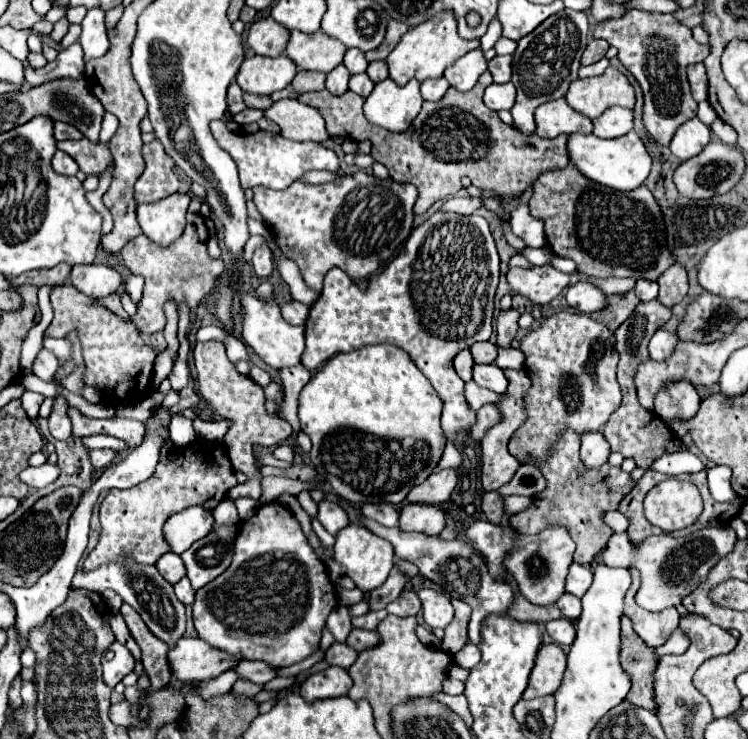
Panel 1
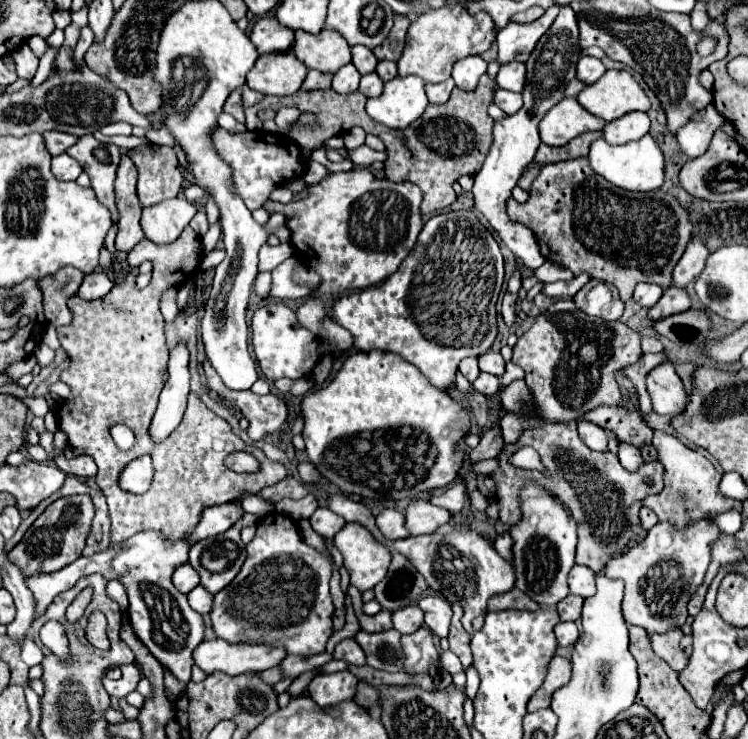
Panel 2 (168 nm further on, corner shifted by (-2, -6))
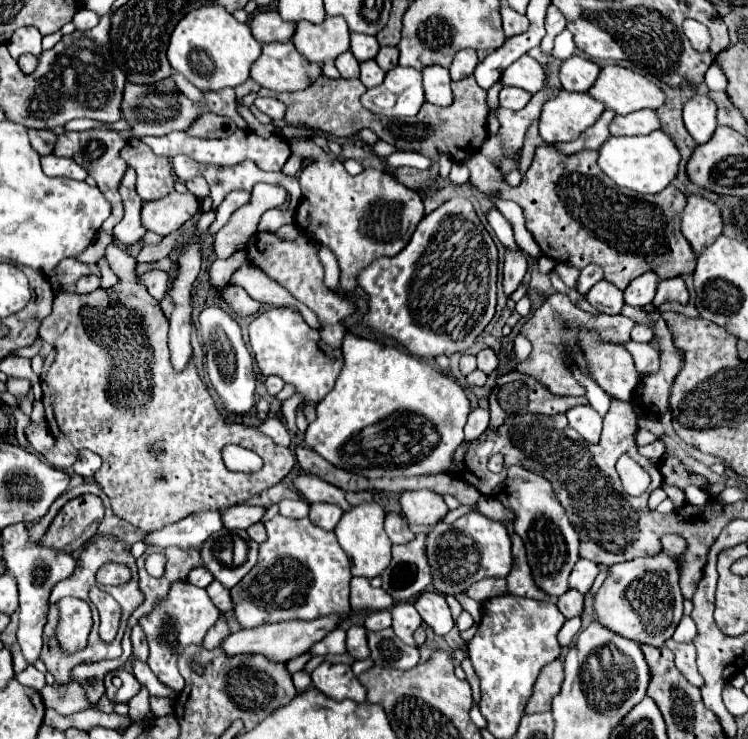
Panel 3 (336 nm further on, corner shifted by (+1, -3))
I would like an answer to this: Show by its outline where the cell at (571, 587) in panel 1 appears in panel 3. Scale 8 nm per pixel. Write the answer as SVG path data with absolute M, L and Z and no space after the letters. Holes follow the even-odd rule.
M579 560L575 564L571 576L569 576L569 588L575 588L581 594L585 594L591 588L591 584L593 584L597 574L599 574L599 566L595 562L591 562L591 560Z

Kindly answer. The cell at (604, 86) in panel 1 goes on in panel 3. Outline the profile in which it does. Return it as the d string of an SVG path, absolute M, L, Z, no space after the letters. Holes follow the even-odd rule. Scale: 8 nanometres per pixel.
M617 64L605 66L587 92L615 114L631 114L643 108L657 110L665 102L663 92L653 82Z

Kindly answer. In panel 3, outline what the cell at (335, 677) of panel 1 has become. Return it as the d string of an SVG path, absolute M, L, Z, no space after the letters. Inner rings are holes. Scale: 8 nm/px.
M323 662L311 674L313 686L331 700L365 702L365 690L347 664Z

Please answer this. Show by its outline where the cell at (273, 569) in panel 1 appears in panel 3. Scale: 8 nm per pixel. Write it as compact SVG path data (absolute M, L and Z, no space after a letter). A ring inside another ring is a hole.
M275 516L265 522L267 540L259 544L259 558L251 572L231 588L233 612L241 628L255 628L261 624L287 622L287 620L315 620L321 616L339 616L343 622L349 616L349 558L337 544L333 532L325 532L309 522L309 518L293 520L285 516Z

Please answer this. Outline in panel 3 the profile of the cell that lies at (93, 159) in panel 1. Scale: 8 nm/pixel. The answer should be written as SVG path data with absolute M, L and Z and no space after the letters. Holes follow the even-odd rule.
M87 130L87 132L69 132L59 136L59 142L55 144L53 154L55 156L65 156L65 158L73 158L81 168L87 170L89 176L95 178L97 188L103 192L103 196L111 202L111 216L103 222L103 230L111 234L113 226L123 218L123 204L121 204L121 196L117 192L119 182L127 170L127 164L123 162L123 158L119 156L119 150L125 146L125 140L117 134L117 132L105 132L105 130Z

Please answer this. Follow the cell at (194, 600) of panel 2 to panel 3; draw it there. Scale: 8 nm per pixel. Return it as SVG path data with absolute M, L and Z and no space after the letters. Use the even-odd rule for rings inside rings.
M211 582L207 588L207 594L211 598L211 602L221 610L221 612L229 612L231 610L231 598L229 598L229 588L221 586L219 582Z

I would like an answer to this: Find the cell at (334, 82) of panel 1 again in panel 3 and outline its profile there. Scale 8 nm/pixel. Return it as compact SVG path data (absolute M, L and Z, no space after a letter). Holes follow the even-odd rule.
M343 52L337 60L335 66L341 74L341 78L359 78L359 62L351 52Z

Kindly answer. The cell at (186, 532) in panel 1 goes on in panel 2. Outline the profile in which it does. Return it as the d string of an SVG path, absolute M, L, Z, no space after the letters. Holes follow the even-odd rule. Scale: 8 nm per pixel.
M224 503L224 505L212 505L210 509L204 509L200 523L196 525L194 533L190 535L190 541L196 543L206 537L214 537L218 533L224 533L230 529L240 517L244 515L244 509L240 503Z

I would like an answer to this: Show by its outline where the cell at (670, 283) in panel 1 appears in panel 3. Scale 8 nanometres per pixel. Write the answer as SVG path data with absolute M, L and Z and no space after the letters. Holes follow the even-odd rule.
M689 196L687 206L681 216L681 232L689 240L693 254L699 258L707 246L719 238L723 226L721 226L721 214L719 208L699 196Z

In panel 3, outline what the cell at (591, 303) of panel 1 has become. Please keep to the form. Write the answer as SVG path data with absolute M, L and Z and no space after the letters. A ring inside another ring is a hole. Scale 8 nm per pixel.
M599 280L587 294L585 294L587 302L597 308L603 314L621 314L623 308L623 292L619 288L615 288L611 282L607 280Z

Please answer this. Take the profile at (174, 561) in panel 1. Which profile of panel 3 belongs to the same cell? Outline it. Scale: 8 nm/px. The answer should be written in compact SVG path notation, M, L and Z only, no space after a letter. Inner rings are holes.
M197 566L187 574L187 582L193 586L199 586L199 588L205 588L213 582L213 576L211 576L211 572L207 572L207 568Z

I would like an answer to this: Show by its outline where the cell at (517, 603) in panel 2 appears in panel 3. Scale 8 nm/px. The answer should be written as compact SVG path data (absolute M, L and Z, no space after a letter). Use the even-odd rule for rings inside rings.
M487 578L483 582L475 582L475 586L471 586L471 590L467 590L467 596L477 600L477 602L485 602L489 598L495 598L495 596L501 596L501 594L509 594L507 590L507 582L505 578Z

